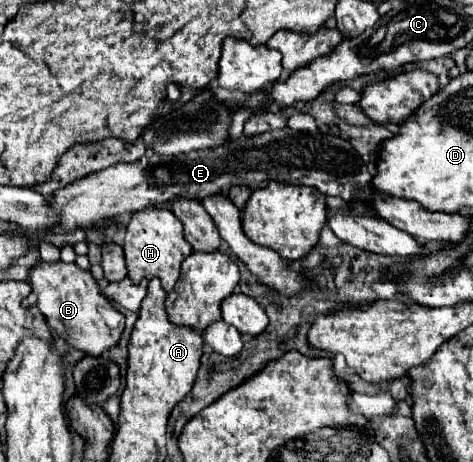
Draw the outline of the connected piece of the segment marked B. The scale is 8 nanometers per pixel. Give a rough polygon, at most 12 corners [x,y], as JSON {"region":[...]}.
{"region":[[39,263],[31,293],[49,327],[99,357],[119,341],[125,317],[91,271]]}

